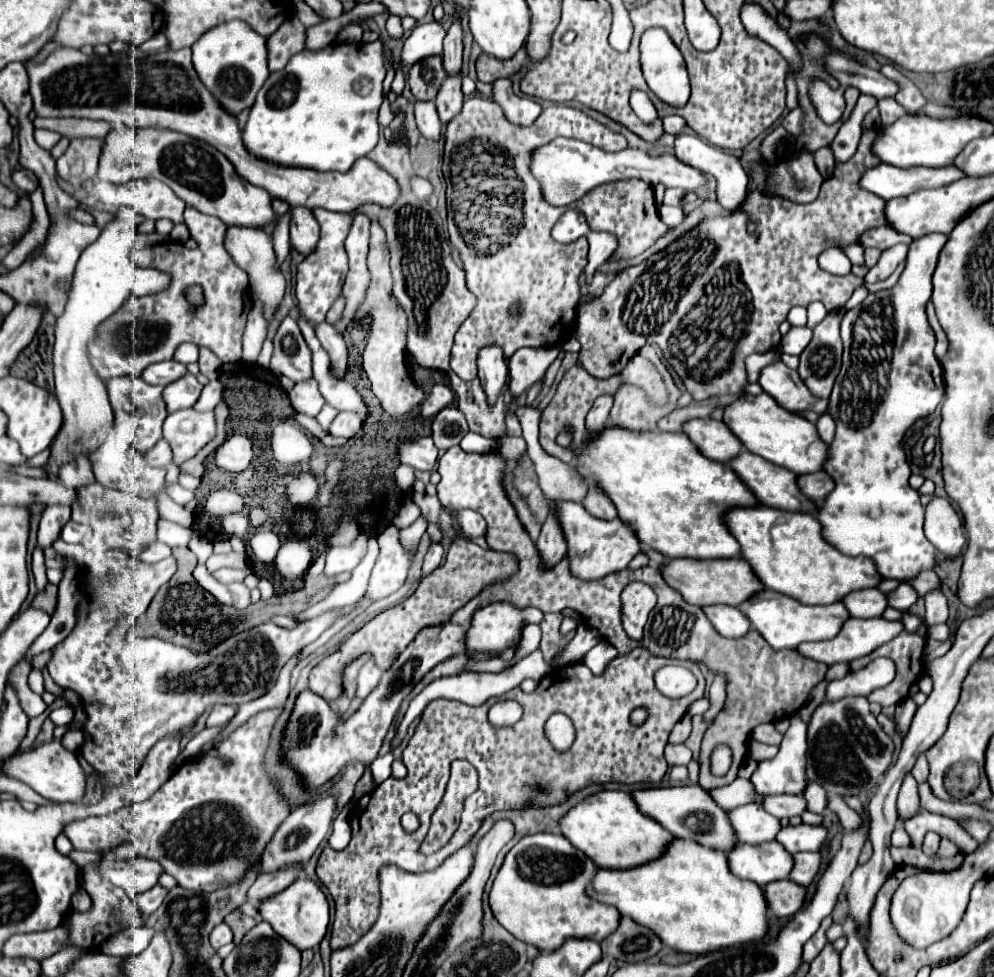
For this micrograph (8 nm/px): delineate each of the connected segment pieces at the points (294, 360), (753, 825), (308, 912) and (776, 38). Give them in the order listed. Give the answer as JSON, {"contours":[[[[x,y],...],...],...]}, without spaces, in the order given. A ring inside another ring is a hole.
{"contours":[[[[286,316],[274,336],[274,354],[270,360],[270,370],[292,378],[294,382],[312,376],[310,348],[306,346],[298,324]]],[[[746,804],[730,810],[730,822],[734,822],[734,830],[738,830],[738,842],[742,844],[772,842],[782,830],[782,822],[766,812],[762,804]]],[[[298,878],[294,884],[290,884],[280,894],[266,898],[260,904],[260,914],[262,914],[262,920],[270,922],[272,928],[282,938],[286,938],[290,944],[294,944],[300,952],[310,950],[322,942],[322,938],[326,936],[328,918],[330,918],[328,900],[326,900],[324,892],[320,890],[320,886],[316,882],[312,882],[308,878]]],[[[746,4],[742,8],[742,24],[746,32],[754,38],[770,42],[774,48],[780,48],[786,60],[792,62],[792,66],[800,64],[800,56],[794,44],[790,44],[788,32],[778,24],[778,18],[768,14],[760,4]]]]}

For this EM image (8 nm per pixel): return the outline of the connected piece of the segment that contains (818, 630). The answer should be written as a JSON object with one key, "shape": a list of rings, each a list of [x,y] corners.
{"shape":[[[764,590],[762,594],[756,594],[754,598],[746,600],[740,610],[746,614],[746,618],[750,618],[750,624],[764,636],[764,640],[774,650],[798,648],[802,642],[832,640],[850,618],[850,612],[846,610],[846,606],[842,606],[842,602],[830,606],[808,606],[776,590]]]}

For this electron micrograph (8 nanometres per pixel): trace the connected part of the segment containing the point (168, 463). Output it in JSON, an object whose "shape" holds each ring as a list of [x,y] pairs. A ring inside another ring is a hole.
{"shape":[[[161,439],[146,455],[151,466],[166,469],[166,484],[178,481],[178,466],[173,463],[173,454],[165,439]]]}

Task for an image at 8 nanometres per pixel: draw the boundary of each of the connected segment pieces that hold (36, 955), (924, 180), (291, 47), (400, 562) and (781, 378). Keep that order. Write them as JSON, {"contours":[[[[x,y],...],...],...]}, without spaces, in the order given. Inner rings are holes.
{"contours":[[[[58,926],[50,932],[34,932],[34,934],[16,934],[10,936],[4,946],[4,956],[26,956],[34,960],[44,960],[52,954],[56,954],[66,940],[66,932]]],[[[878,164],[876,168],[868,170],[862,176],[860,186],[884,200],[892,200],[892,198],[914,194],[918,190],[948,186],[950,182],[956,182],[958,178],[966,178],[966,172],[956,166],[898,168],[890,164]]],[[[290,18],[274,34],[266,38],[270,72],[282,70],[282,66],[286,66],[290,56],[304,50],[304,38],[306,38],[304,30],[306,28],[300,24],[298,18]]],[[[388,526],[378,536],[378,544],[380,544],[380,554],[372,568],[370,584],[366,590],[366,594],[372,596],[372,600],[376,598],[376,594],[384,594],[386,598],[402,588],[416,554],[404,548],[404,544],[400,542],[400,528],[396,526]]],[[[784,362],[770,364],[760,374],[760,386],[768,392],[782,408],[792,412],[814,410],[822,414],[829,405],[829,399],[818,398],[810,394],[808,386],[802,382],[796,370],[790,370]]]]}

